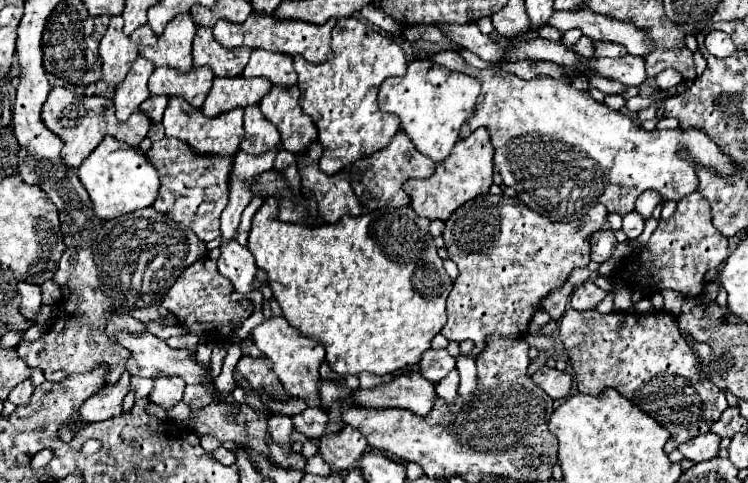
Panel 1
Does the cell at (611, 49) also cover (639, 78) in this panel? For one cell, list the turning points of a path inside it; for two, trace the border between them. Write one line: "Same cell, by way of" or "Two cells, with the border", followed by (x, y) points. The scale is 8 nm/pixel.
Two cells, with the border (594, 58), (620, 58), (621, 56), (626, 56), (628, 53)

